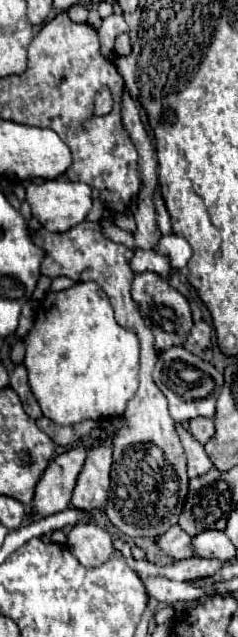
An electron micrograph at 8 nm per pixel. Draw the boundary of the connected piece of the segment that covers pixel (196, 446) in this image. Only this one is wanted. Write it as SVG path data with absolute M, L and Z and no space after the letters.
M177 423L177 433L181 437L181 443L183 443L183 449L187 453L187 471L189 471L189 479L193 477L203 477L209 469L213 469L213 463L211 459L207 457L205 449L201 443L197 443L187 431L183 425Z

